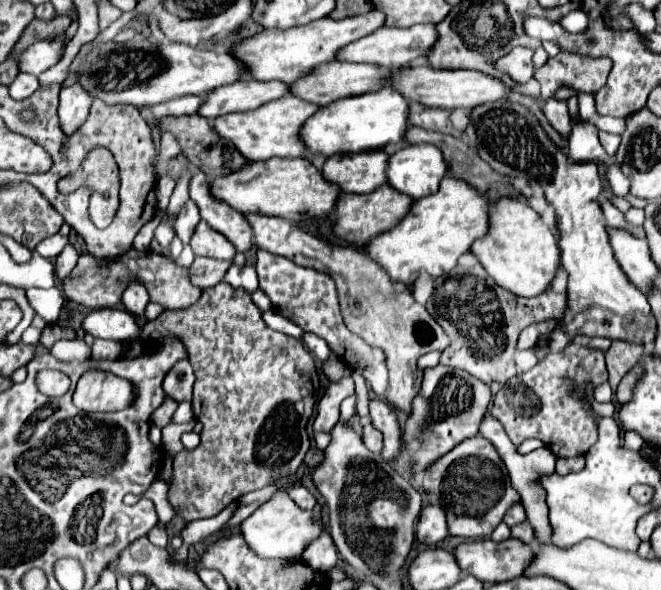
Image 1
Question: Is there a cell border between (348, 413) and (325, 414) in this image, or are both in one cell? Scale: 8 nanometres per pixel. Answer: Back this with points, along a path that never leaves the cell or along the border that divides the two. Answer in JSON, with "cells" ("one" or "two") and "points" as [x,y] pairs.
{"cells":"two","points":[[340,420],[342,401],[346,399],[346,397],[349,397],[350,395],[354,394]]}

